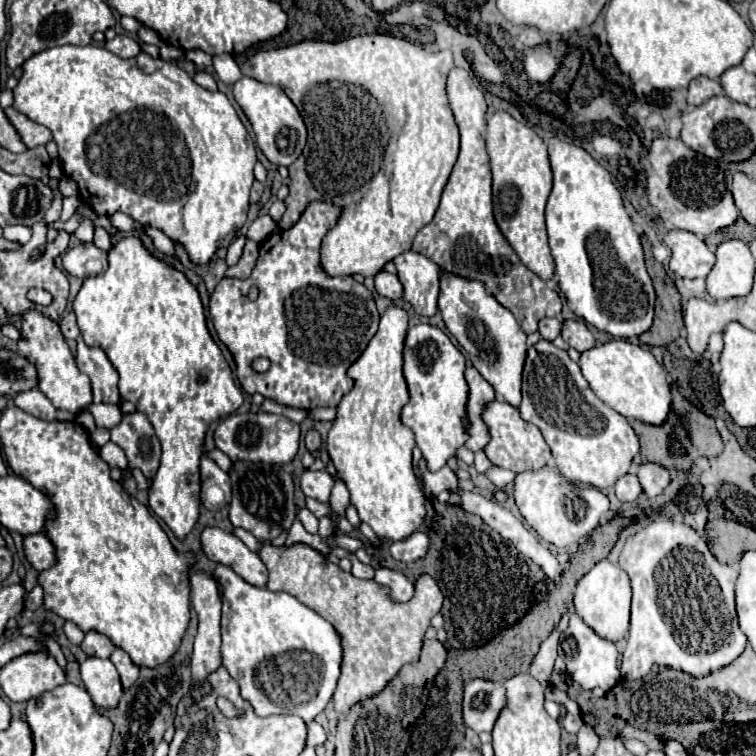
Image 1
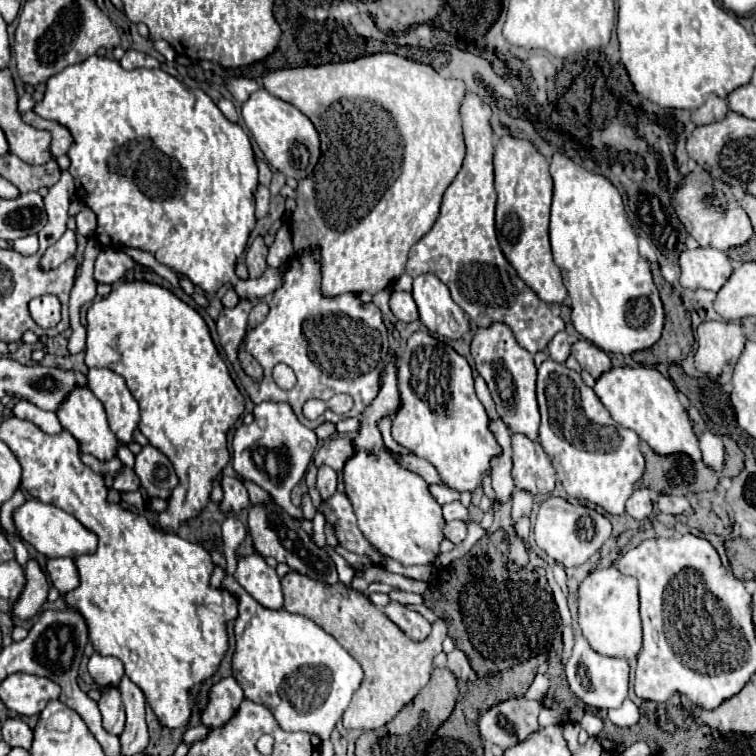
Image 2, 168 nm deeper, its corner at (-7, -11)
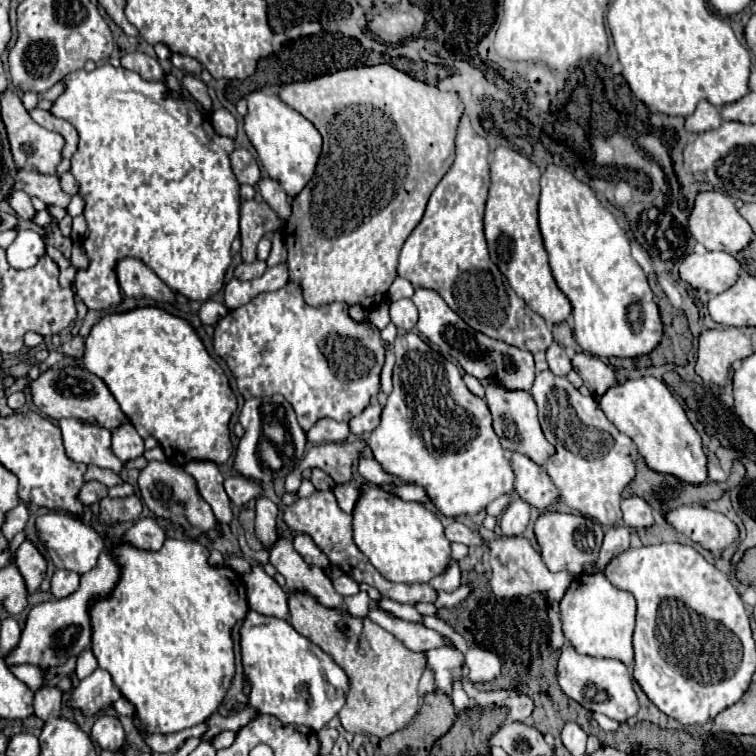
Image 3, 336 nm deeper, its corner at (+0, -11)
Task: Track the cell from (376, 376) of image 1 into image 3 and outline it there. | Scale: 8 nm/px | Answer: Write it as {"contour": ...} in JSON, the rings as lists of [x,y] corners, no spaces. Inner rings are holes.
{"contour":[[[364,485],[360,491],[362,495],[352,513],[354,541],[380,575],[392,583],[412,585],[428,583],[448,569],[452,561],[450,541],[444,535],[444,525],[434,513],[416,501],[402,501],[376,485]]]}

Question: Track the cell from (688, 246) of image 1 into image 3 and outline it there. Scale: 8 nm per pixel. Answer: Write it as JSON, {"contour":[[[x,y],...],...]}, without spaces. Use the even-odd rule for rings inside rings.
{"contour":[[[708,251],[704,255],[692,253],[682,261],[680,277],[694,289],[718,295],[736,283],[740,277],[740,263],[724,251]]]}

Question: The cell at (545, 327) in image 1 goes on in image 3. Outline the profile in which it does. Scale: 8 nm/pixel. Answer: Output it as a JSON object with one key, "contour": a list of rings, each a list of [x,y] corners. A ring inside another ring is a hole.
{"contour":[[[554,343],[546,351],[546,361],[548,361],[548,367],[554,375],[568,375],[572,371],[572,359],[570,359],[568,351],[558,343]]]}

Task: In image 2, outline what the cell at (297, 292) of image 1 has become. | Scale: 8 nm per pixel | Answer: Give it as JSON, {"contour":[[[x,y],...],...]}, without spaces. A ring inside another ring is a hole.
{"contour":[[[319,247],[305,249],[295,253],[281,275],[283,285],[273,293],[265,295],[263,301],[269,305],[269,315],[265,321],[249,329],[247,317],[255,301],[241,299],[233,309],[223,309],[217,319],[219,343],[225,349],[227,359],[231,361],[237,377],[243,383],[243,389],[251,401],[275,401],[291,403],[299,421],[311,429],[321,423],[337,423],[343,417],[357,417],[377,395],[379,391],[379,373],[385,367],[389,351],[389,333],[383,323],[381,311],[373,303],[363,303],[355,293],[345,293],[337,297],[325,297],[321,293],[321,253]],[[239,345],[245,345],[245,351],[251,353],[263,367],[263,379],[253,381],[239,363]],[[277,363],[289,365],[297,375],[297,385],[291,391],[283,391],[275,385],[271,371]],[[337,393],[347,393],[353,397],[355,405],[347,415],[335,415],[325,411],[319,419],[309,421],[301,413],[301,405],[307,399],[331,399]]]}

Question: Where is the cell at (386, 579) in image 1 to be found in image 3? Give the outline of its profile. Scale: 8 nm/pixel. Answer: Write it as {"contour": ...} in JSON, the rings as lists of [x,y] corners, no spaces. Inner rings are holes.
{"contour":[[[370,609],[368,619],[380,625],[382,629],[386,629],[388,633],[392,633],[396,639],[400,639],[410,651],[430,651],[436,647],[454,647],[454,643],[448,637],[424,625],[418,625],[418,623],[410,623],[404,619],[392,619],[390,615],[386,615],[386,611],[380,611],[380,609]]]}

